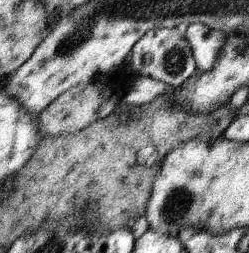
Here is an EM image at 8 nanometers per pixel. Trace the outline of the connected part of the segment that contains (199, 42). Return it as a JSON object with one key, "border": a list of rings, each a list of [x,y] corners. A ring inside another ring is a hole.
{"border":[[[191,24],[186,28],[184,36],[187,38],[187,42],[191,46],[191,51],[194,54],[195,61],[197,62],[199,72],[209,72],[215,62],[219,60],[219,54],[223,52],[223,44],[225,41],[225,34],[223,32],[217,32],[217,30],[211,30],[205,24]]]}

